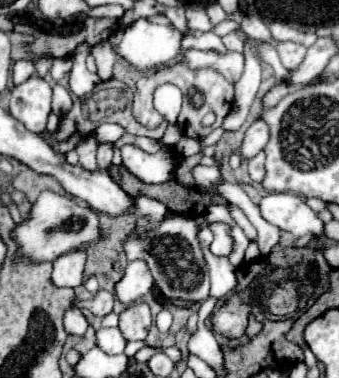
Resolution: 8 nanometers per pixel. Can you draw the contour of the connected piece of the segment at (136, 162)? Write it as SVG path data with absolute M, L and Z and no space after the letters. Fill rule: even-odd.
M122 146L122 164L146 184L164 184L174 180L180 156L174 150L160 150L156 154L142 152L134 146Z

